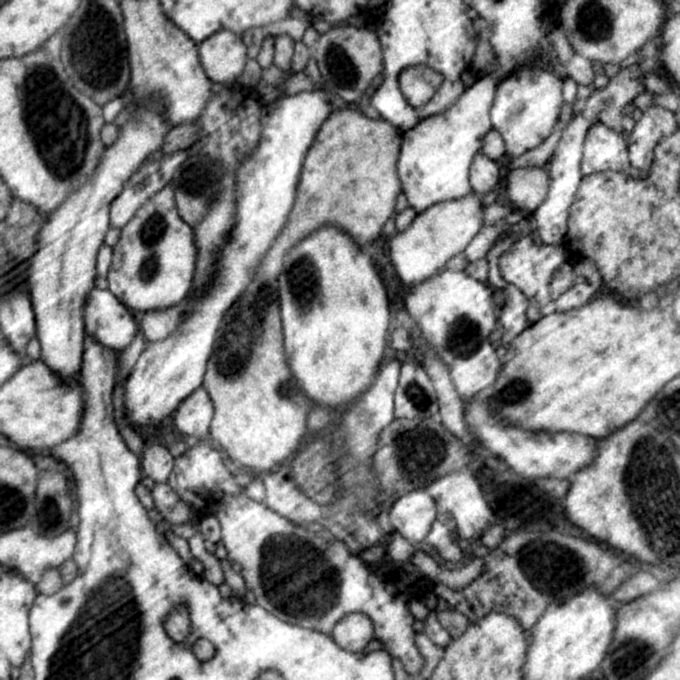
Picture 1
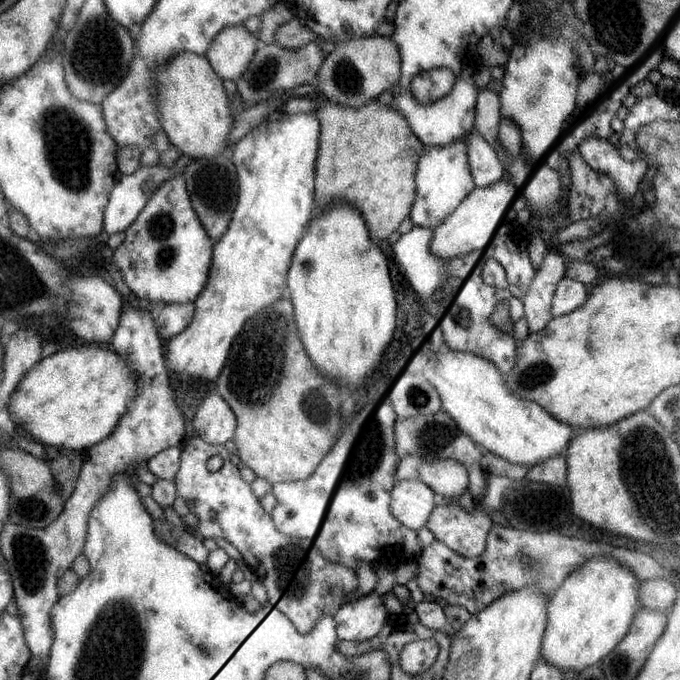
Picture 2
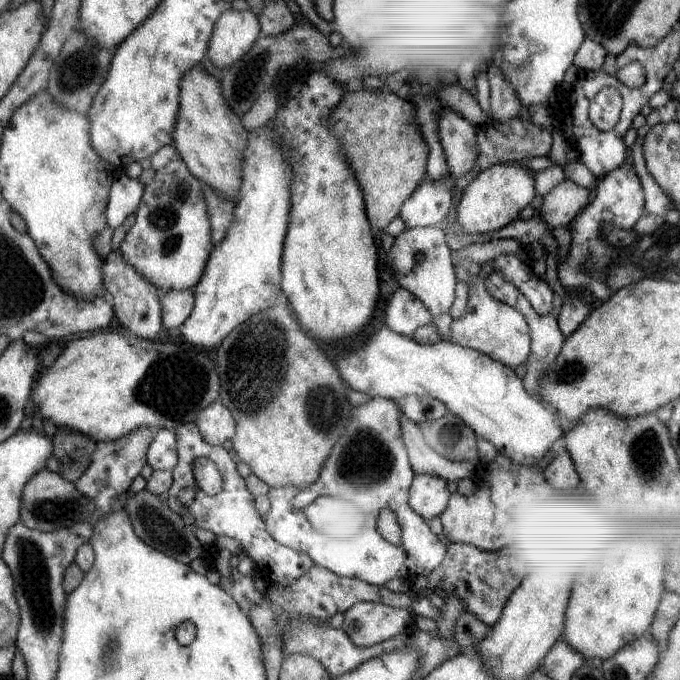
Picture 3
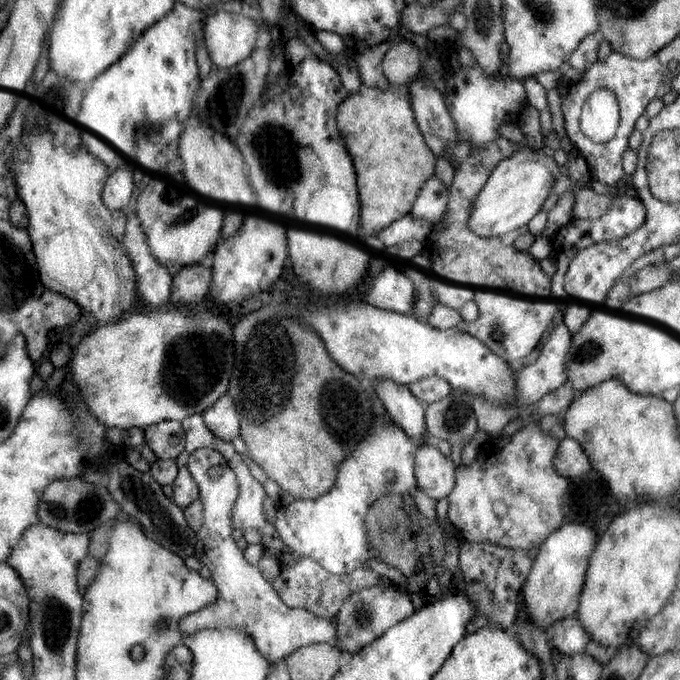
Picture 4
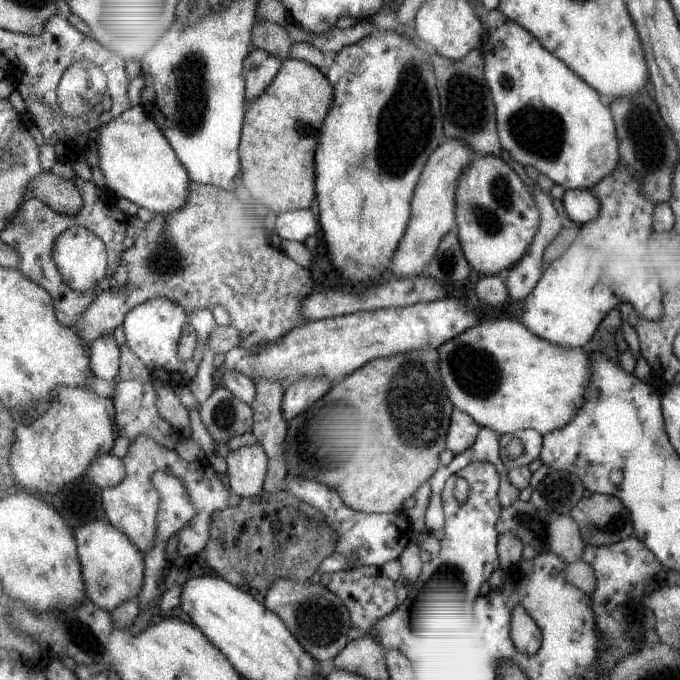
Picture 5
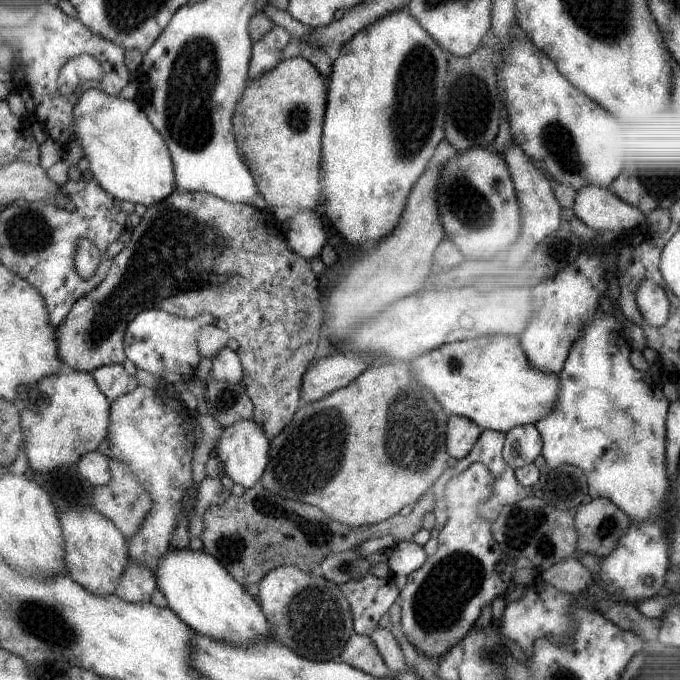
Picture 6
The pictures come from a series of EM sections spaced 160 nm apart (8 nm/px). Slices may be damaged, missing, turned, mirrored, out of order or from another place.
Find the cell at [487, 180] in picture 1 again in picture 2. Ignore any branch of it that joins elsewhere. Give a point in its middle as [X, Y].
[480, 158]

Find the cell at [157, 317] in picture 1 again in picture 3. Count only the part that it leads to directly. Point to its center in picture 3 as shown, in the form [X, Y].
[177, 306]

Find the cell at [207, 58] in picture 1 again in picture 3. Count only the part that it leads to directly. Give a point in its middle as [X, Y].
[234, 31]

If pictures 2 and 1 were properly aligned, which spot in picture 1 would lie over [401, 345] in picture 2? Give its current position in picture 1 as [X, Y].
[393, 339]

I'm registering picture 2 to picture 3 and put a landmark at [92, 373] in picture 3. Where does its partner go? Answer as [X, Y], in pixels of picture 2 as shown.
[97, 376]

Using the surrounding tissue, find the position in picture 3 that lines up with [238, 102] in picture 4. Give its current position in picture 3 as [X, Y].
[242, 91]

